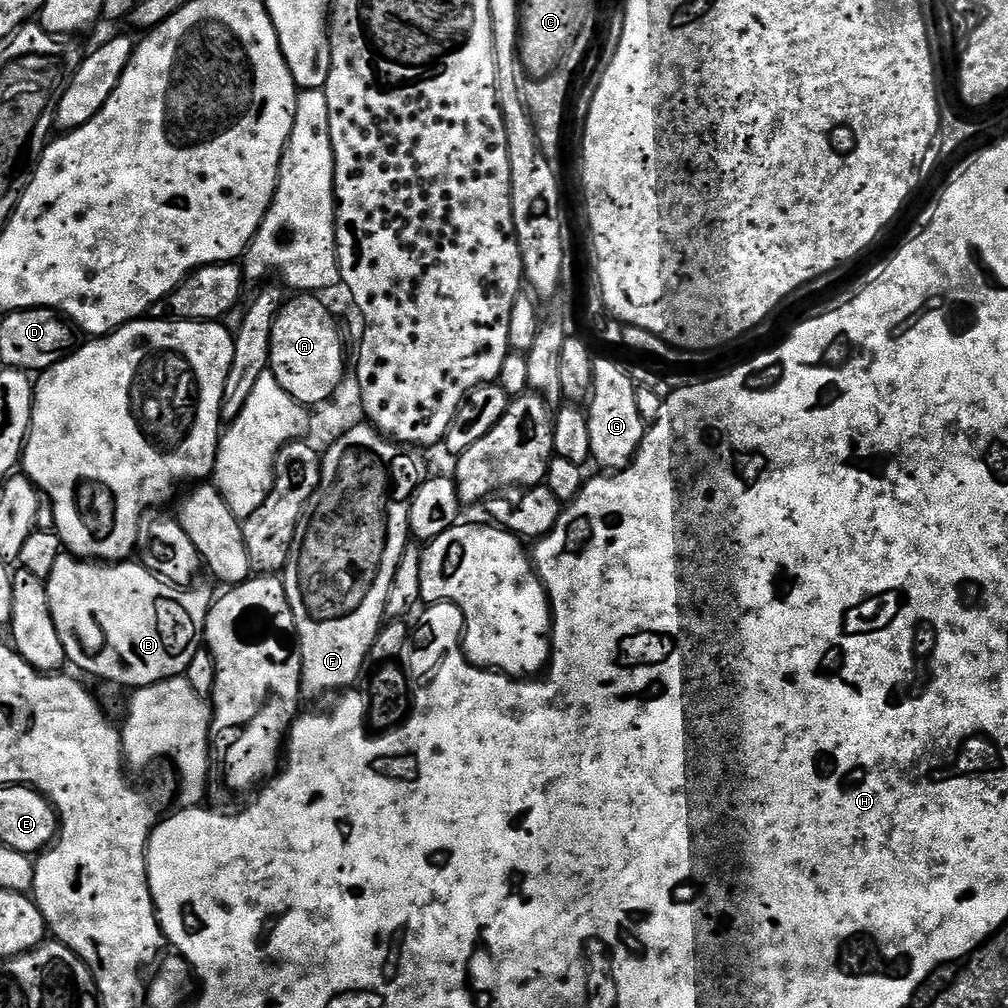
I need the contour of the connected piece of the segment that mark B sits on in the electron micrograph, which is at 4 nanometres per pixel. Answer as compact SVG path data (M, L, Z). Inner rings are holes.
M61 554L58 562L54 562L54 570L50 570L46 583L50 614L54 618L54 630L58 630L58 638L62 638L65 661L100 680L131 686L156 684L171 676L184 676L190 662L202 651L204 623L212 607L214 592L208 588L162 582L159 575L143 563L132 563L81 560L71 554Z

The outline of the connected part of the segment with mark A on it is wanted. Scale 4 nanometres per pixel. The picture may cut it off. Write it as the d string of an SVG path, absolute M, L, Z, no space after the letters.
M296 294L285 303L280 313L276 316L274 330L270 338L270 370L274 378L278 378L278 386L290 394L299 404L315 406L320 402L326 402L334 390L346 377L344 370L344 348L346 341L339 336L337 317L320 301L316 294Z

